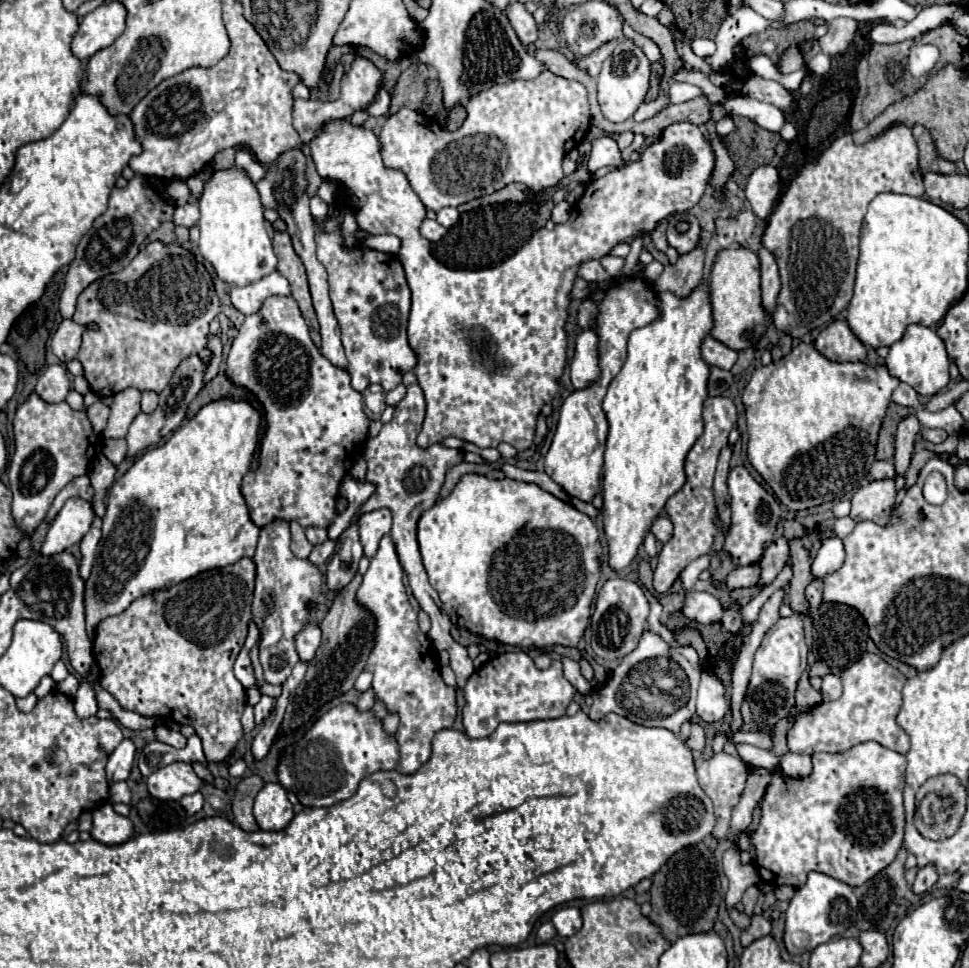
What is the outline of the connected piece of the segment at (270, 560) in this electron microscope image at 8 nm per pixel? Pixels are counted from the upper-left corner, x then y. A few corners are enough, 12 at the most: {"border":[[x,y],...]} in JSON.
{"border":[[284,520],[260,530],[252,618],[264,680],[300,660],[294,636],[328,612],[318,566]]}

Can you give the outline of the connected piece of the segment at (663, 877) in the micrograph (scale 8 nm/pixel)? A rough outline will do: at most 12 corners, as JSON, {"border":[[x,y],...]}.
{"border":[[704,842],[654,874],[650,920],[668,942],[712,930],[720,882]]}

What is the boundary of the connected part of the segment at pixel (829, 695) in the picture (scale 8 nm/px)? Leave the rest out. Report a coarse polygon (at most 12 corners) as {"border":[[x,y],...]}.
{"border":[[836,674],[822,678],[822,700],[838,700],[842,684]]}

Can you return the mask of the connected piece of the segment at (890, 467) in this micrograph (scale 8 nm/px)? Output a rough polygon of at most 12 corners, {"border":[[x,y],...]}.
{"border":[[874,462],[870,480],[894,478],[894,464]]}

